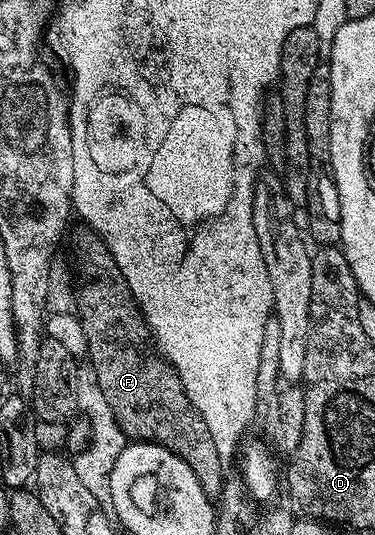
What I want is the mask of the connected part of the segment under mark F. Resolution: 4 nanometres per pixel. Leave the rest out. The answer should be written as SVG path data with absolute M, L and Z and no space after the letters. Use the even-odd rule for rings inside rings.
M83 229L72 239L72 263L76 266L76 275L84 284L76 291L76 307L78 318L84 330L84 346L86 359L92 362L90 374L96 381L96 387L102 393L106 405L110 405L110 413L122 429L125 440L137 443L157 443L170 453L182 457L190 469L194 469L194 477L198 477L198 485L209 497L219 496L223 489L226 470L222 467L220 451L214 446L214 437L210 437L210 429L206 421L194 409L190 397L184 392L178 373L167 359L150 349L150 332L144 322L144 315L136 298L130 293L130 285L118 269L110 249L104 244L104 238L91 229Z

